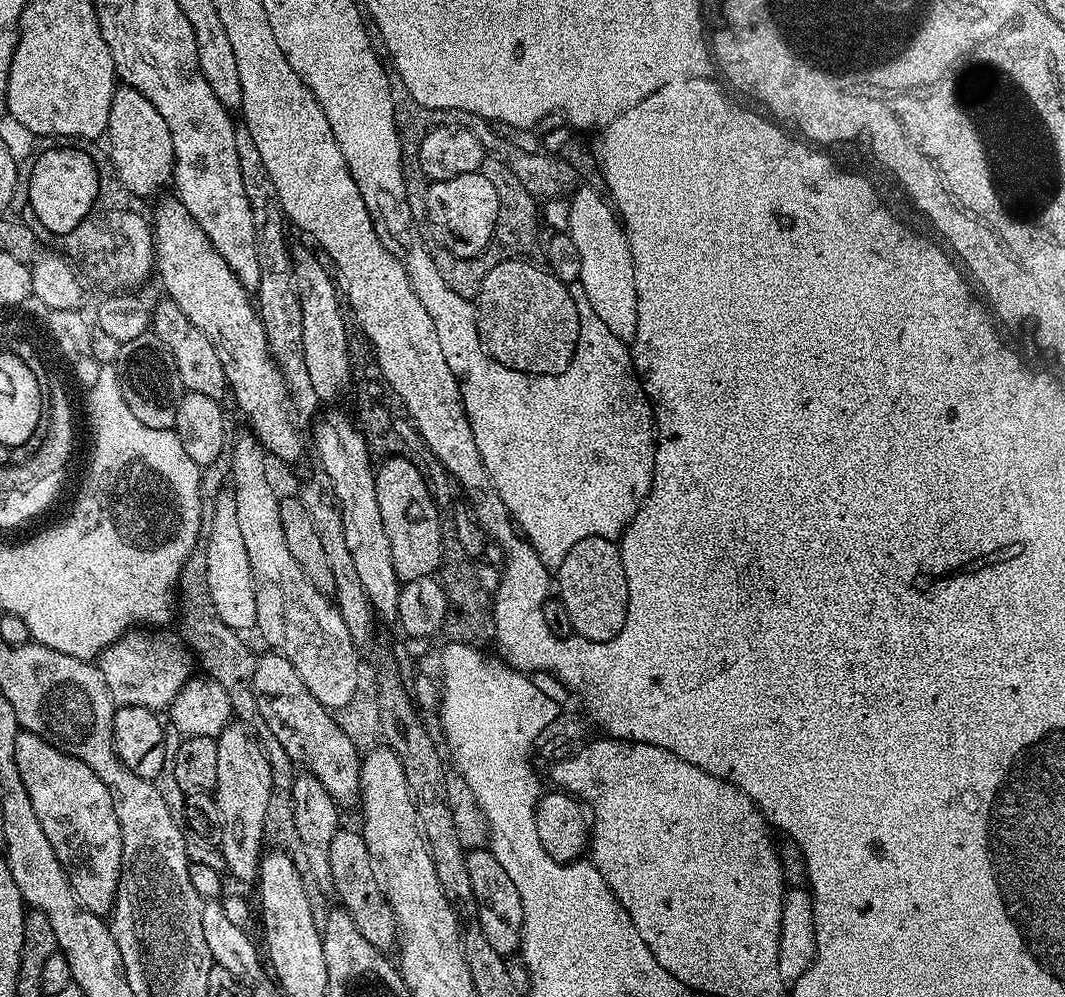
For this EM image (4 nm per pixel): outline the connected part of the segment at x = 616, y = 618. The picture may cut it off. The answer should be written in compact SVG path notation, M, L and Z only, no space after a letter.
M597 536L582 538L582 542L578 542L578 546L574 546L570 550L570 554L566 554L566 558L559 570L560 602L567 623L568 620L572 623L571 631L587 640L607 642L614 639L622 630L628 613L626 570L622 570L622 558L620 557L617 541L598 538Z

